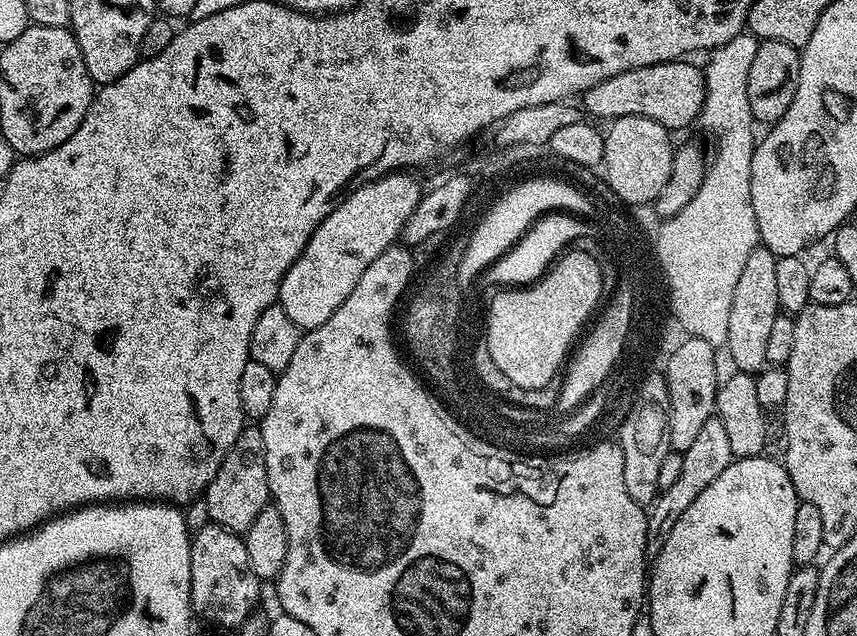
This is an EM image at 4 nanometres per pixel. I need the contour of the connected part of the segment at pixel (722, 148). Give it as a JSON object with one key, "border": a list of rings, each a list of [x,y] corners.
{"border":[[[741,34],[707,53],[708,65],[705,63],[702,68],[706,98],[698,124],[699,127],[704,127],[706,135],[716,139],[716,157],[713,160],[711,157],[702,186],[698,194],[690,198],[688,208],[682,209],[680,216],[672,220],[660,235],[660,254],[663,256],[664,267],[668,268],[668,275],[672,276],[676,312],[679,312],[682,326],[685,327],[688,336],[697,336],[717,346],[727,345],[730,302],[734,302],[734,286],[738,286],[738,278],[742,275],[742,269],[746,267],[746,258],[750,258],[760,238],[750,198],[750,166],[758,136],[757,133],[752,133],[754,121],[750,114],[748,97],[750,65],[754,62],[754,54],[758,54],[759,45],[760,41],[755,36]]]}

